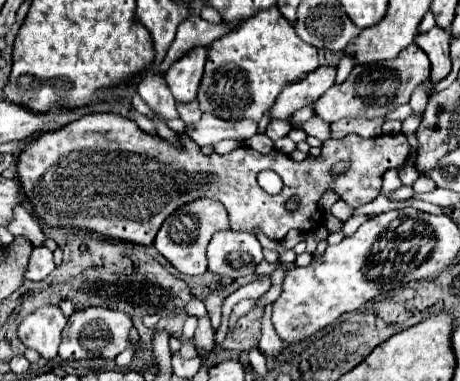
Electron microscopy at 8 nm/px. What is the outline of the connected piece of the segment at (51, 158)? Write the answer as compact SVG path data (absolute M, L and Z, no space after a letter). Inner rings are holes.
M100 112L100 114L86 114L80 120L68 122L66 126L58 130L48 130L38 134L32 142L26 144L26 148L20 152L16 162L16 176L20 180L22 192L32 206L34 214L40 222L48 226L72 226L78 230L96 232L106 238L126 240L140 246L150 246L154 240L142 240L142 232L126 232L126 228L160 228L162 222L178 208L182 208L188 202L194 200L220 200L228 214L230 214L230 226L238 232L256 234L262 232L264 236L272 240L282 240L290 230L310 232L314 226L318 226L322 220L322 212L318 208L318 200L324 192L332 190L336 192L348 206L358 208L366 202L372 202L380 194L382 176L386 170L400 166L408 154L410 146L404 134L382 134L376 138L362 138L358 134L348 134L342 140L328 138L322 144L322 154L318 158L308 156L304 162L294 162L288 154L280 150L272 150L270 154L260 154L258 150L252 150L248 146L240 146L228 154L202 154L200 146L186 134L178 134L178 144L172 144L160 136L152 136L138 128L136 122L130 118ZM338 162L348 162L348 170L334 174L332 168ZM260 170L274 170L280 174L284 188L280 194L270 196L258 186L258 172ZM292 196L300 196L300 208L294 212L288 212L284 208L284 202Z

